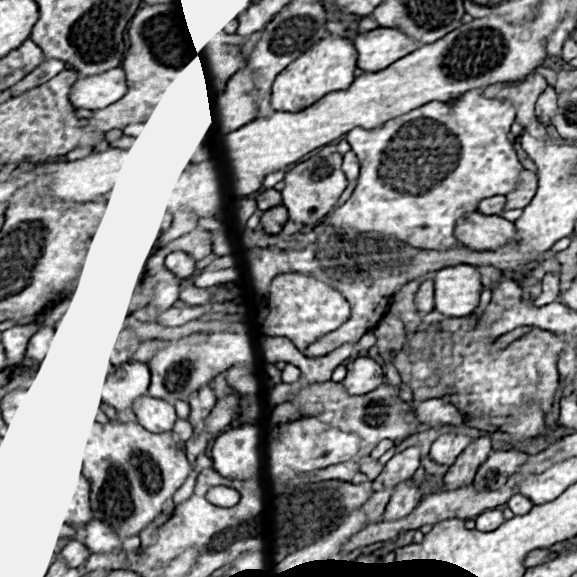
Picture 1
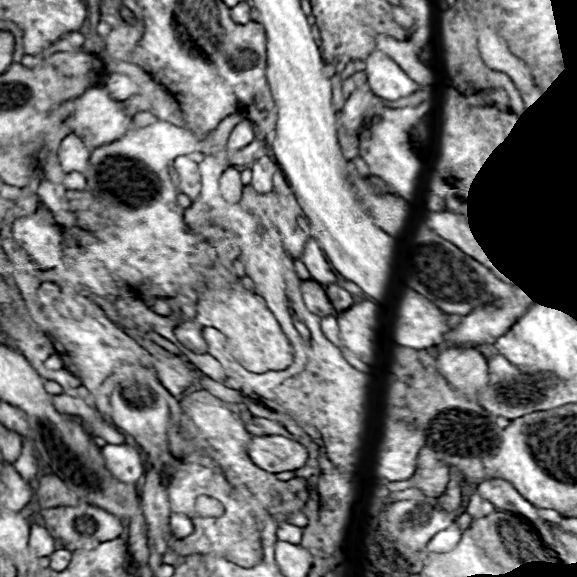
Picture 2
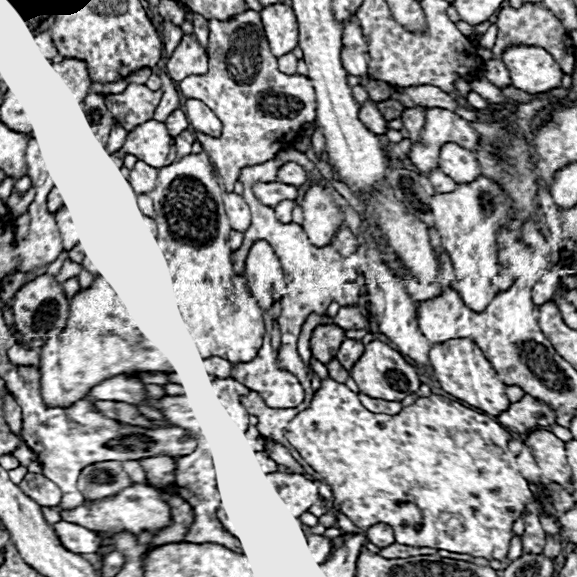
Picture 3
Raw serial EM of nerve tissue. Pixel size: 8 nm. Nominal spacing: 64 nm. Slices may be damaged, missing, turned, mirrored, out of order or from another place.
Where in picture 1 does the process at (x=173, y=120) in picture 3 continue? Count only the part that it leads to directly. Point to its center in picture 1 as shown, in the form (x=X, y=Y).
(x=44, y=343)

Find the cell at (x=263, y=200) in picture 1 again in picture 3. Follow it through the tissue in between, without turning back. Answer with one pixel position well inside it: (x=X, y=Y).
(x=350, y=351)

